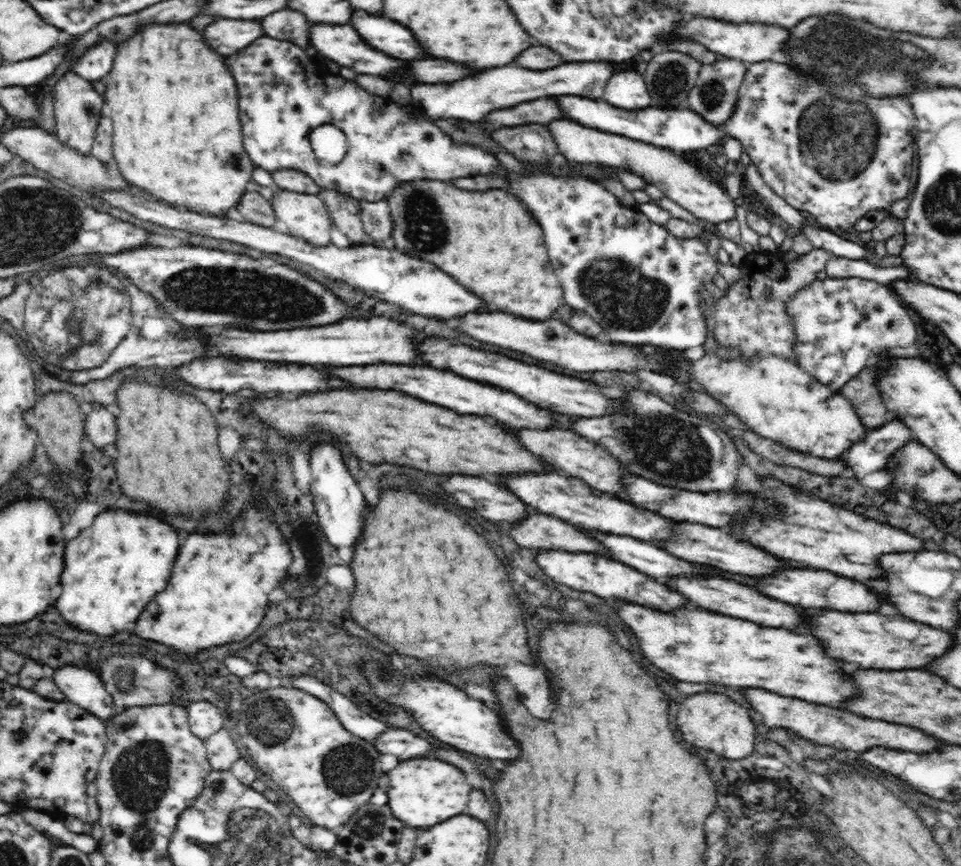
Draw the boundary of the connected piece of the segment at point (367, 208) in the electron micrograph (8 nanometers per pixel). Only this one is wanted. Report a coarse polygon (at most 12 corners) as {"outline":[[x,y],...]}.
{"outline":[[386,198],[359,202],[365,233],[381,245],[394,228]]}

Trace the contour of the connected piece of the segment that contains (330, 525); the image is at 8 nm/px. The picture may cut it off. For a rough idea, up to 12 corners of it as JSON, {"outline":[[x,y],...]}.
{"outline":[[332,444],[309,457],[310,495],[326,540],[354,548],[366,502]]}

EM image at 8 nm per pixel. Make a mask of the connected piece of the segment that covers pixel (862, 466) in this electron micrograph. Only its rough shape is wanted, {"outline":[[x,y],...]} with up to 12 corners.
{"outline":[[901,420],[866,430],[840,460],[859,481],[911,438]]}

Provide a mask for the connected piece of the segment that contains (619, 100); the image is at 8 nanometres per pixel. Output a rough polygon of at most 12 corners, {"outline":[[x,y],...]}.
{"outline":[[638,68],[617,70],[602,99],[626,110],[653,106]]}

